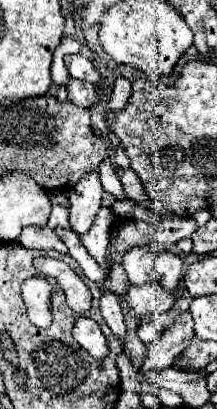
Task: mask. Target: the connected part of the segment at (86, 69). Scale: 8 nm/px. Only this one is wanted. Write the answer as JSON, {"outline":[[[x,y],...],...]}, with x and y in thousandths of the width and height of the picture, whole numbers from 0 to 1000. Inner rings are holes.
{"outline":[[[369,130],[304,134],[304,164],[323,174],[323,188],[341,188],[341,193],[378,193],[378,198],[406,198],[406,203],[461,198],[461,178],[433,169],[433,154]]]}

